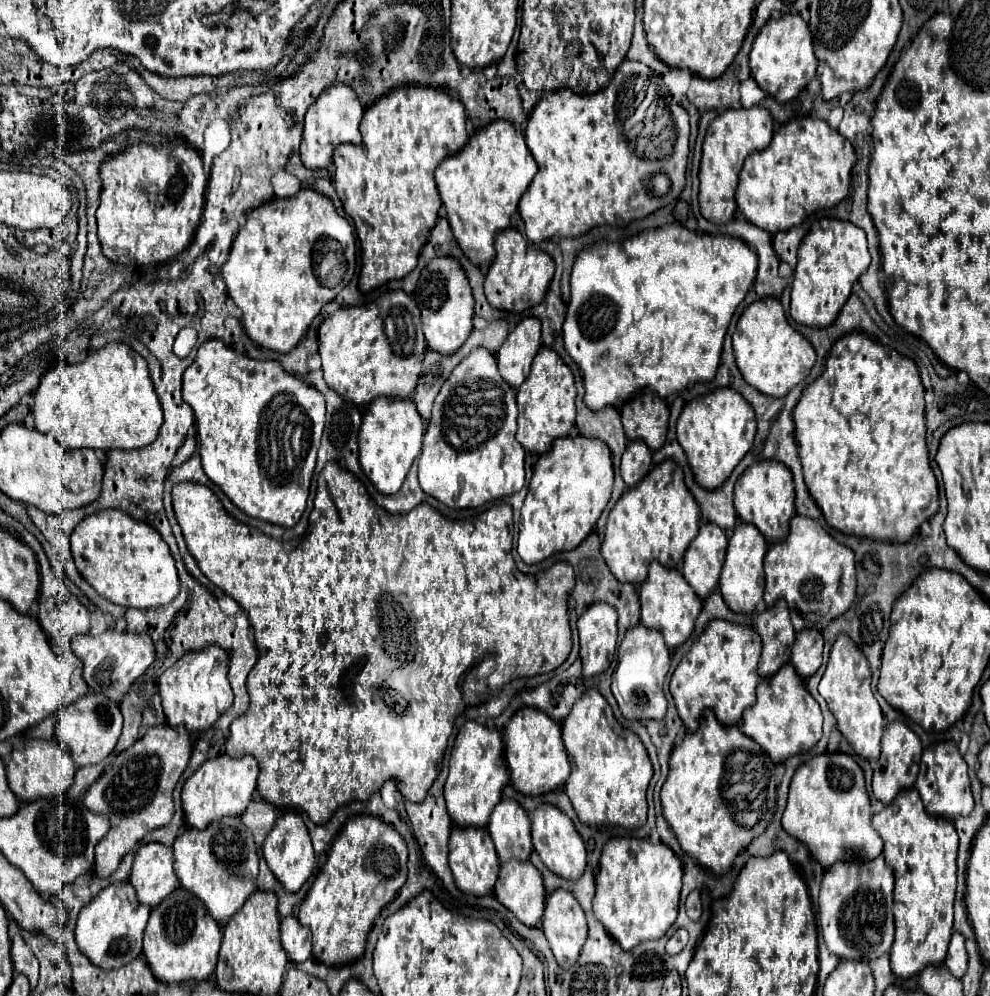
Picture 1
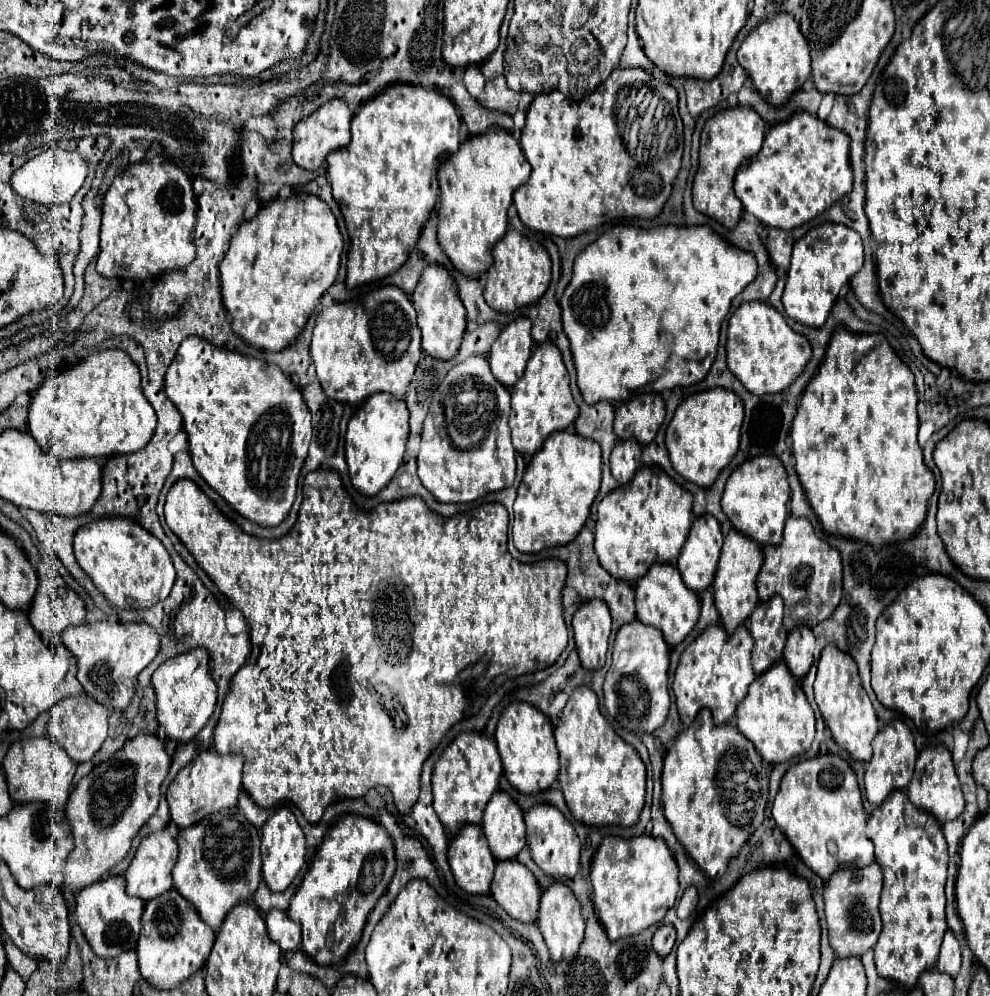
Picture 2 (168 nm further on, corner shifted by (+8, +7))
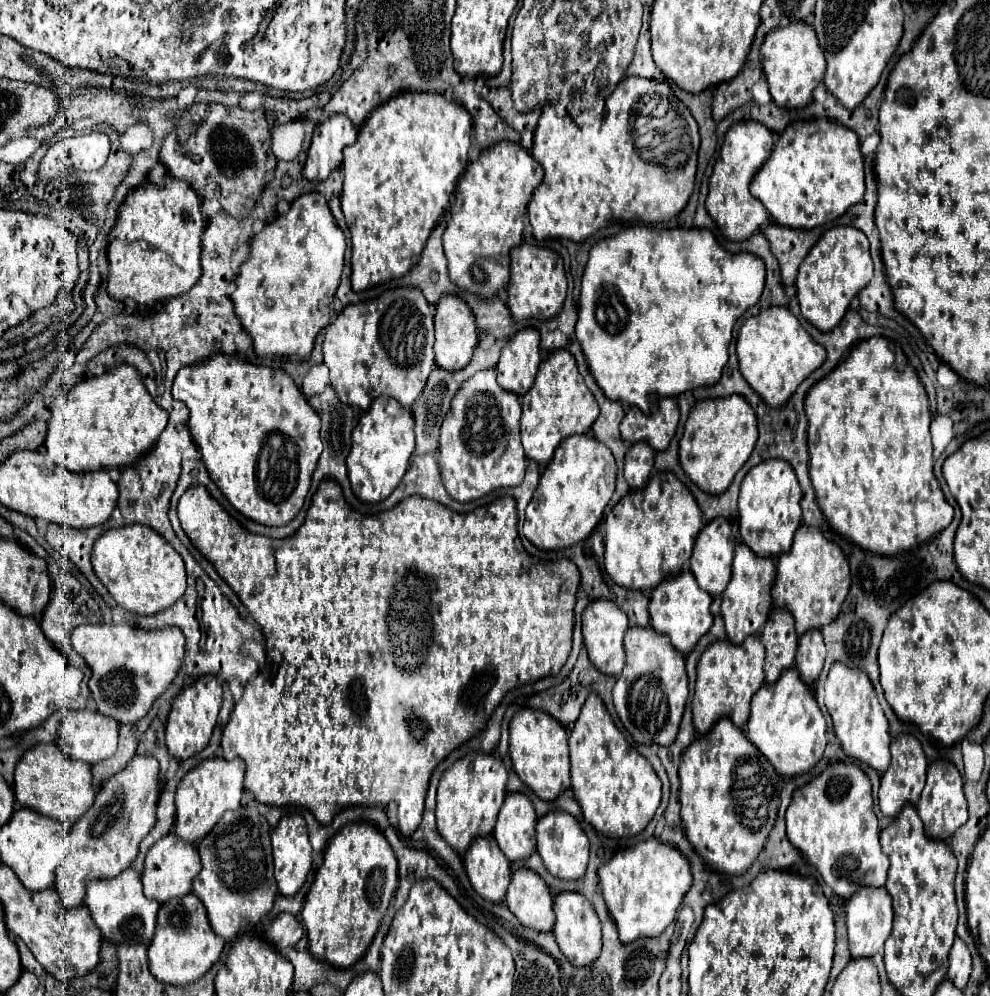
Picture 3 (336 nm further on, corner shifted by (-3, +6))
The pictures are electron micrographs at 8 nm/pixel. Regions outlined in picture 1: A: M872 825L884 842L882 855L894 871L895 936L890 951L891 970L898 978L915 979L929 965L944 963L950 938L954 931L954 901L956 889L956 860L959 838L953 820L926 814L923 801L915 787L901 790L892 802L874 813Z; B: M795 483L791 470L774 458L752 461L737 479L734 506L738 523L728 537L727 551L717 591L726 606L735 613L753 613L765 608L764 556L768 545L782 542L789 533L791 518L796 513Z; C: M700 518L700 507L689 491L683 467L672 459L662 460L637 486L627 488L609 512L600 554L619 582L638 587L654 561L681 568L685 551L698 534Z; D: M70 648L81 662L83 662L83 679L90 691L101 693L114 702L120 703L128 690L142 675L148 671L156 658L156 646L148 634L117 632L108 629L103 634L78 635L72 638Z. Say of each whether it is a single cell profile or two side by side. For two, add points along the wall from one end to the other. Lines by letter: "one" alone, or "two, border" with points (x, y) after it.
A: one
B: two, border (739, 520), (753, 525), (769, 543)
C: one
D: one

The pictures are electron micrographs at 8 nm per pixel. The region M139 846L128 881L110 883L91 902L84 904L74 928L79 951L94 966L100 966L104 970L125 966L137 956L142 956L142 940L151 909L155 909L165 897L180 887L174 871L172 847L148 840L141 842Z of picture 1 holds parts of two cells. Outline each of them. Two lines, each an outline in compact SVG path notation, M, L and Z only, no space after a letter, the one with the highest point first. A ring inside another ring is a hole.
M148 840L139 846L128 881L139 901L155 909L165 897L180 887L174 871L173 849Z
M129 881L110 883L80 909L74 928L79 951L94 966L100 966L104 970L116 969L132 962L137 956L142 956L142 940L151 909L139 901Z

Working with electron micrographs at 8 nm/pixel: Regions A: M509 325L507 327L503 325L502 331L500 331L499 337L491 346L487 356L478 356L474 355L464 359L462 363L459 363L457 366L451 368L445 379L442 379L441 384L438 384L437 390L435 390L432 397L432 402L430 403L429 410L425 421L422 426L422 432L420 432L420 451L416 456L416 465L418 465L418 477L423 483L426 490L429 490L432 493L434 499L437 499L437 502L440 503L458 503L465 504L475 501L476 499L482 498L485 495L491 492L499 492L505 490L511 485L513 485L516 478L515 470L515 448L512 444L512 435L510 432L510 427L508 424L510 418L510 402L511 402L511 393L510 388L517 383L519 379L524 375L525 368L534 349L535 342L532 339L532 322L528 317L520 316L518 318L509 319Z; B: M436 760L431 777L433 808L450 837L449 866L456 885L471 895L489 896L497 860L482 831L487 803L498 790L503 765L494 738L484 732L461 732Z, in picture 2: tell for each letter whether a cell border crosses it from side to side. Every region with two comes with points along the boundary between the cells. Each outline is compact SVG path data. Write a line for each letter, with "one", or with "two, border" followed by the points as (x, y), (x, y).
A: two, border (487, 356), (490, 372), (509, 388)
B: two, border (481, 824), (466, 823), (450, 838)

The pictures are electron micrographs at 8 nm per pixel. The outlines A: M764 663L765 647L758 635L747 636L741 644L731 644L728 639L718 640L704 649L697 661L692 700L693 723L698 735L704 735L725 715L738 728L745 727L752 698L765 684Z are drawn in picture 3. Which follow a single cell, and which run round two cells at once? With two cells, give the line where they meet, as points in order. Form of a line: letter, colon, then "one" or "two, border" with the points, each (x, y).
A: one

